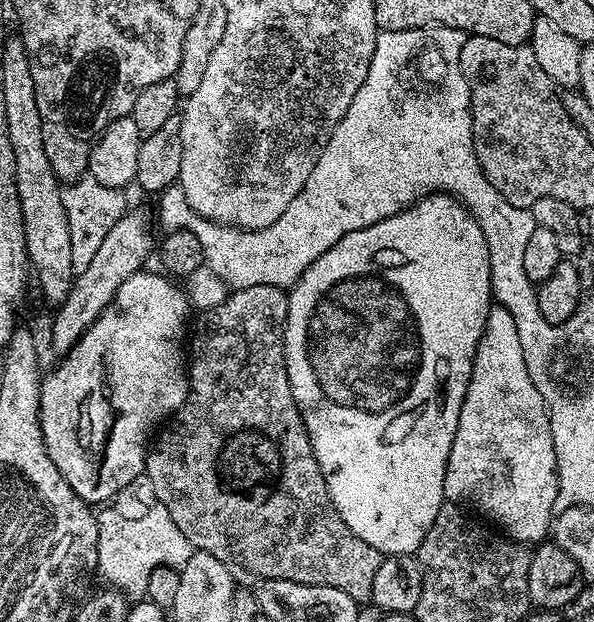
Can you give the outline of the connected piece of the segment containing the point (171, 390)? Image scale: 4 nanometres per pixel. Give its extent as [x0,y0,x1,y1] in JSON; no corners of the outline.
[39,272,189,507]

